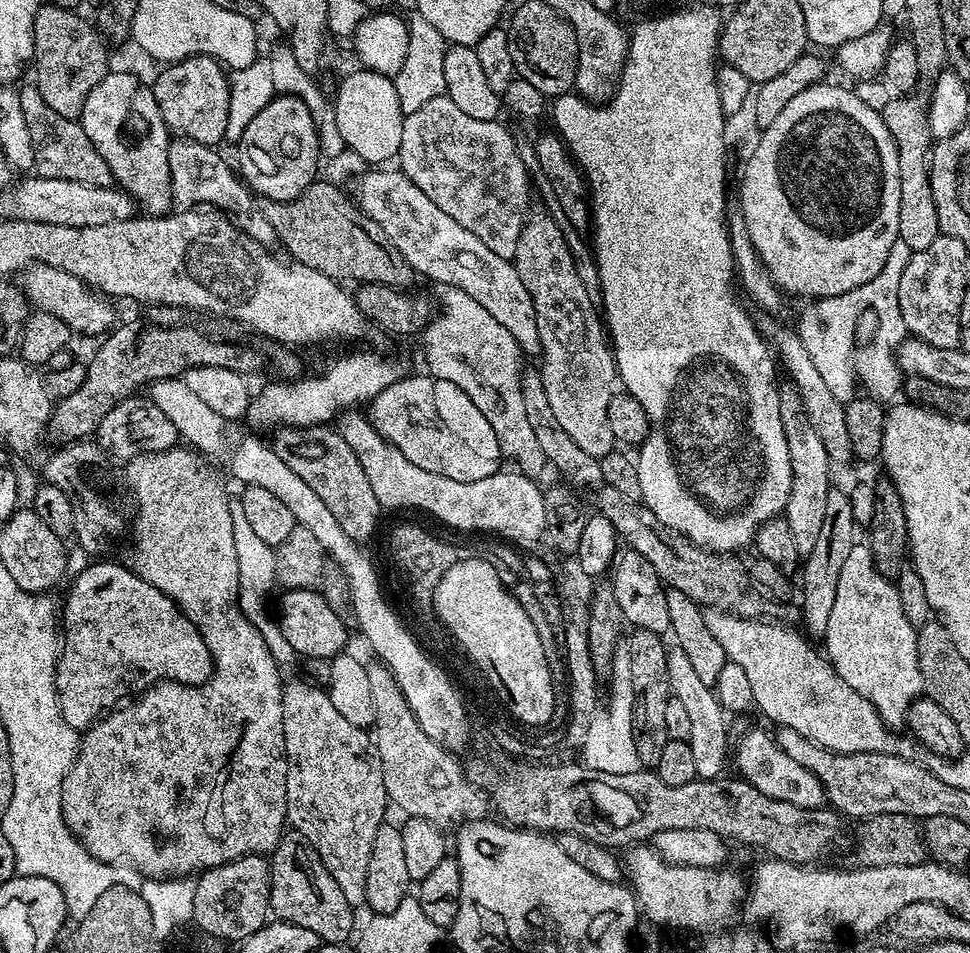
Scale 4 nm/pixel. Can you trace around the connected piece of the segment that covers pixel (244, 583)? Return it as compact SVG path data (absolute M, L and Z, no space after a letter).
M229 499L228 505L232 511L232 521L234 522L234 550L238 550L238 578L240 579L238 603L240 609L244 612L245 618L262 634L262 638L277 664L286 666L291 660L294 660L290 642L286 642L279 623L275 619L268 620L267 614L264 613L264 595L276 584L276 553L273 545L262 542L262 538L258 538L258 534L254 534L254 529L251 528L250 521L246 519L239 499Z

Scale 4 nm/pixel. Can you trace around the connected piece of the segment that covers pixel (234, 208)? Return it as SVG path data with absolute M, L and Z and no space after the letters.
M176 138L171 141L169 170L173 201L180 206L212 205L219 208L252 240L265 246L275 245L277 238L274 226L270 226L270 222L264 217L264 209L258 203L252 189L237 175L233 165L228 165L216 151L215 147L193 140Z

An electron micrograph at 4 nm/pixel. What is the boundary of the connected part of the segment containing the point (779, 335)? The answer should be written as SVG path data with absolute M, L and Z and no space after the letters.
M776 328L772 332L772 336L770 335L770 340L779 356L781 365L783 367L785 365L790 374L791 383L795 384L796 389L800 391L800 397L806 406L806 414L810 418L810 426L814 426L818 438L822 438L822 444L826 446L829 460L836 466L846 463L848 459L851 461L854 455L850 431L846 426L846 414L844 413L846 404L830 394L825 379L821 377L821 373L815 367L799 333L793 329L790 331L786 328Z

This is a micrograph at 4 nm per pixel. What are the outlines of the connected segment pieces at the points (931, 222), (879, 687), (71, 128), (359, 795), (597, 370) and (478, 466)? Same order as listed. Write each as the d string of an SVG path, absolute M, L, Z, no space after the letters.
M900 94L882 108L882 115L890 134L896 140L898 150L898 174L902 182L902 206L898 210L900 239L912 252L926 250L934 238L942 233L938 222L938 206L934 202L934 190L930 188L928 157L934 143L934 125L930 108L916 94Z
M857 542L842 565L842 574L838 574L838 598L834 598L830 626L826 626L826 634L822 637L825 648L823 651L832 669L842 678L842 682L846 682L850 690L862 694L862 698L872 703L889 730L905 727L910 706L924 691L922 670L918 666L917 631L902 612L902 602L898 598L895 583L876 568L874 554L867 543Z
M34 86L21 87L19 95L23 117L26 118L27 129L30 130L30 141L33 142L35 175L66 178L70 182L86 182L90 186L113 187L110 166L86 136L80 122L62 118L62 114L50 110L50 106L42 102L42 94Z
M292 680L284 684L284 745L288 755L288 824L305 836L314 850L318 850L326 870L330 870L334 882L338 882L338 890L346 894L346 902L353 906L363 905L366 870L370 870L370 846L374 846L378 826L385 823L384 811L390 808L382 778L382 762L373 737L365 729L354 726L354 722L346 722L323 687L315 688L304 680Z
M532 214L525 220L514 263L536 311L536 329L544 360L538 371L555 425L583 453L599 460L615 449L609 406L610 400L623 391L601 313L590 302L562 230L549 215Z
M431 374L414 378L405 375L396 380L386 390L370 402L368 417L380 434L396 448L402 450L416 466L431 473L440 474L456 482L478 482L492 477L501 469L501 452L495 432L487 418L456 384L438 379Z

